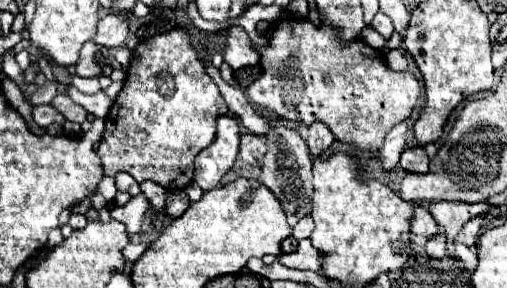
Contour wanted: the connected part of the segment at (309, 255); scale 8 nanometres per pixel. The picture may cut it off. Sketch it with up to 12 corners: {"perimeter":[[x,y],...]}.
{"perimeter":[[310,238],[298,248],[282,254],[278,262],[300,270],[322,270],[322,254]]}

